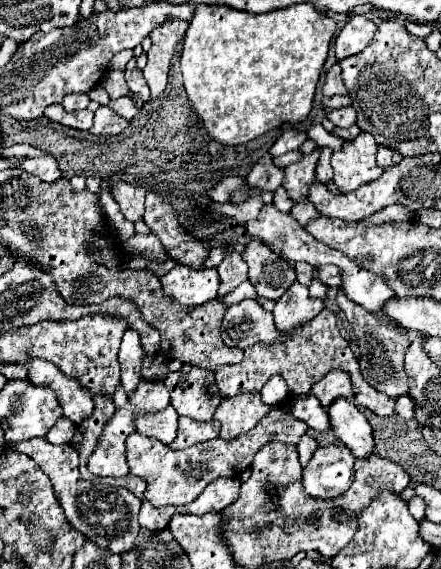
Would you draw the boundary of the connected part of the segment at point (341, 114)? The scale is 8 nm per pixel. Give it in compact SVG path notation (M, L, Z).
M351 106L347 108L337 108L337 110L329 110L327 112L327 118L339 126L339 128L349 128L351 124L355 124L355 112Z

